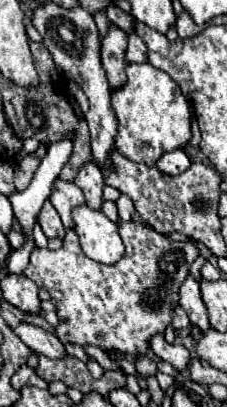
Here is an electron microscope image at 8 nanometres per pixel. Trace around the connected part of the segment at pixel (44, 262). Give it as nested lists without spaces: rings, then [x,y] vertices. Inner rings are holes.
[[[129,221],[119,225],[119,235],[125,243],[125,255],[115,265],[101,265],[97,261],[91,261],[83,255],[79,237],[73,229],[67,231],[63,245],[57,251],[35,247],[31,251],[31,261],[27,269],[23,271],[25,277],[35,281],[39,287],[47,289],[51,295],[51,301],[57,307],[59,325],[55,329],[57,337],[63,343],[77,343],[77,345],[95,345],[107,353],[119,353],[125,357],[139,357],[145,355],[149,349],[149,341],[165,333],[167,325],[171,323],[173,309],[179,301],[179,287],[189,275],[189,267],[193,259],[197,257],[197,247],[193,241],[167,241],[163,249],[157,251],[157,231],[147,227],[141,221]]]

